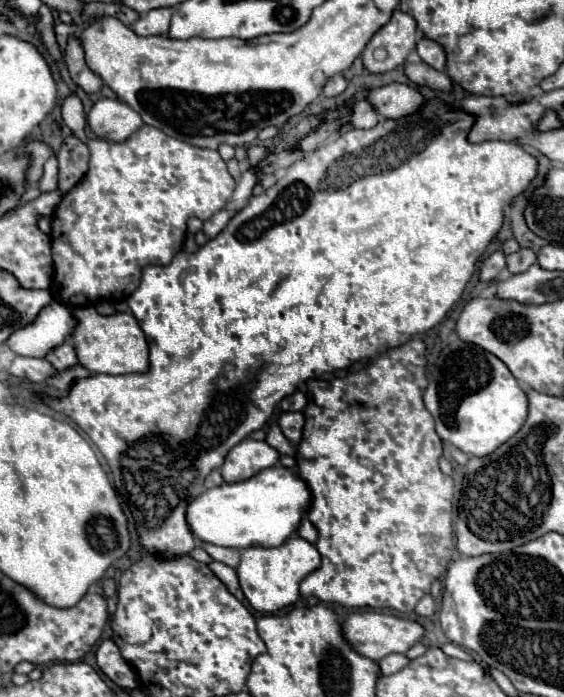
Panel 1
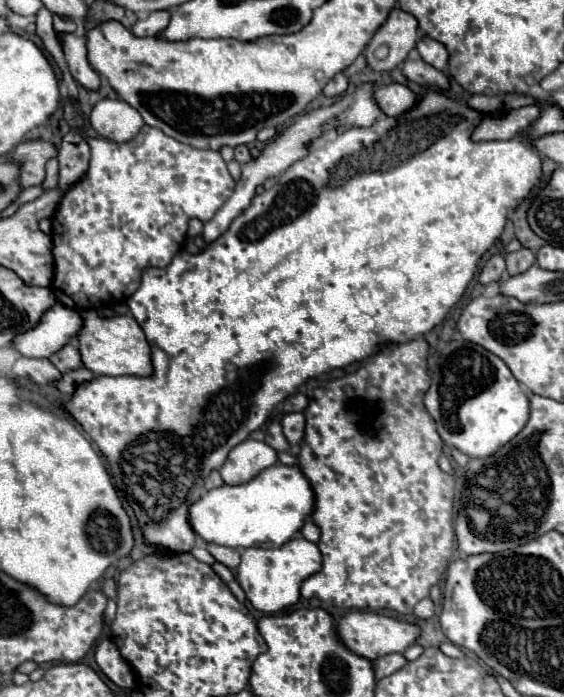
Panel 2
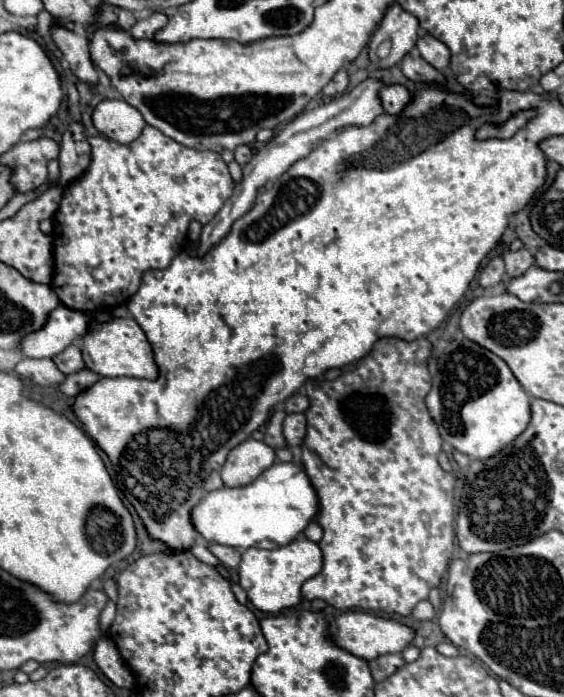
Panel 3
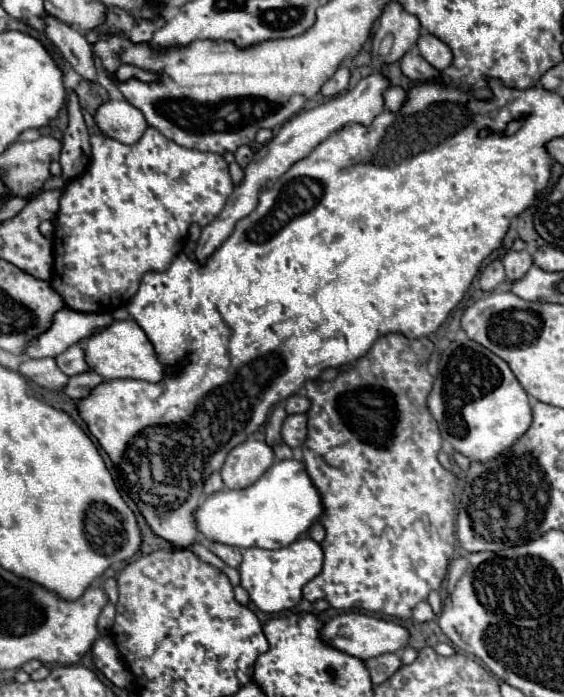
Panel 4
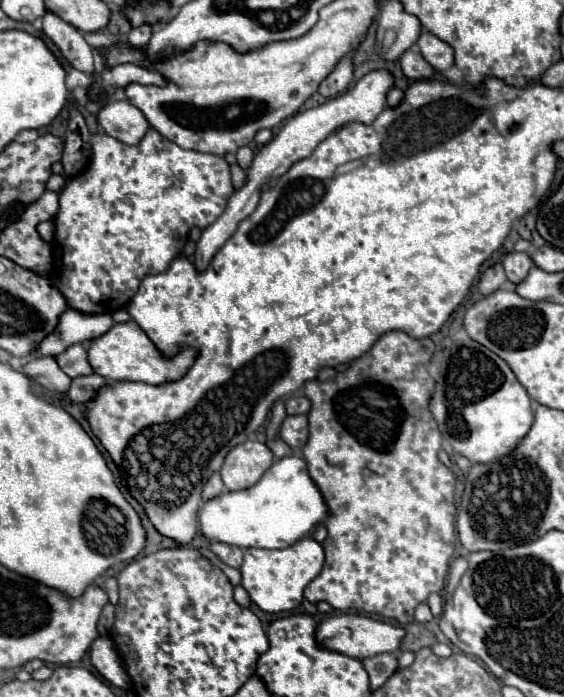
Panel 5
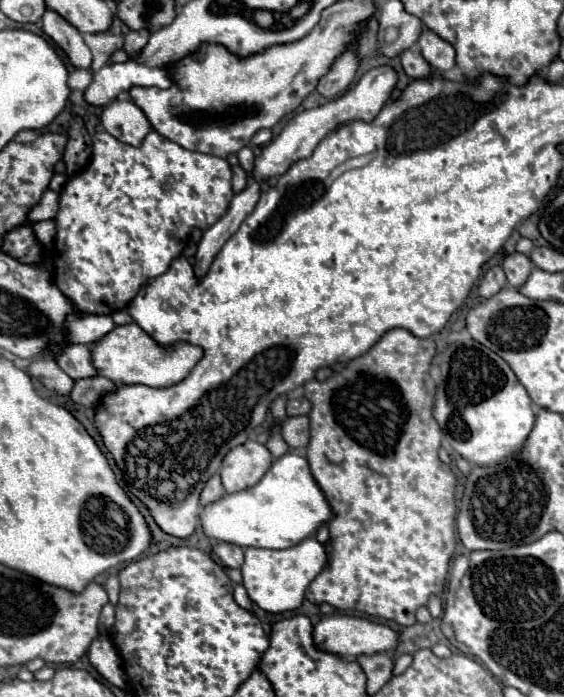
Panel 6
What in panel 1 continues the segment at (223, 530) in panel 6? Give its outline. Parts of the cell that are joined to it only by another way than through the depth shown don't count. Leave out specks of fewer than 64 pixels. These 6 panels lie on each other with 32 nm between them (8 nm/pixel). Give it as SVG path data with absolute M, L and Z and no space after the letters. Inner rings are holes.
M278 464L258 472L248 480L232 484L224 482L216 488L206 490L188 504L186 520L192 534L208 544L230 548L272 548L280 546L296 532L302 514L308 510L308 504L308 486L298 478L296 470L288 470Z

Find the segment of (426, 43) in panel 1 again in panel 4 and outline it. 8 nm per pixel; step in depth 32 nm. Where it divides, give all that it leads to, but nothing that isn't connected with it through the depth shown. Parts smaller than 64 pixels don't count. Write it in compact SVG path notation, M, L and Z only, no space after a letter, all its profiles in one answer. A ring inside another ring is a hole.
M424 32L420 38L418 38L418 50L422 54L422 58L426 62L430 62L436 70L444 70L452 64L452 52L450 48L438 40L436 36Z

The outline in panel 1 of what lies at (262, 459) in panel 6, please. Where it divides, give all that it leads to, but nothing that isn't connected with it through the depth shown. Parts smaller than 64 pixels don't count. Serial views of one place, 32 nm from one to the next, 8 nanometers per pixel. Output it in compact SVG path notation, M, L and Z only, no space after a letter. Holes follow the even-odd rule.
M246 438L240 444L236 444L232 452L228 452L220 472L224 476L224 482L240 482L264 468L274 466L278 460L280 454L270 444Z

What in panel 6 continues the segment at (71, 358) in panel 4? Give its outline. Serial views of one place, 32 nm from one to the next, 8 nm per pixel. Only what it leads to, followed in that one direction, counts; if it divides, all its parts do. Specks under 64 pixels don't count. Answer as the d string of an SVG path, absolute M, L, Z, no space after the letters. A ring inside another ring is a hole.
M70 344L58 358L58 366L74 380L88 378L96 374L96 368L90 362L90 348L84 344Z

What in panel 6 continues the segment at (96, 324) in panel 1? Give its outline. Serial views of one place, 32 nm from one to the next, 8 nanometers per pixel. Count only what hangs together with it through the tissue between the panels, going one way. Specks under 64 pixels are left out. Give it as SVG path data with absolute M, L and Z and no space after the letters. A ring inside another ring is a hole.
M136 322L116 326L104 338L92 344L92 364L96 372L114 384L146 384L152 388L172 386L188 376L194 364L202 358L202 348L192 344L174 344L170 348L158 346Z

